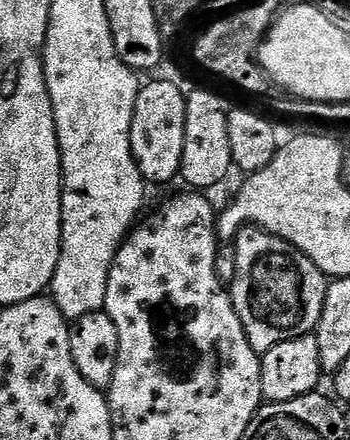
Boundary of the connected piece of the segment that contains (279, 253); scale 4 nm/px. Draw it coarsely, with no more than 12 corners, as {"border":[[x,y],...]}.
{"border":[[253,226],[228,291],[252,350],[311,335],[328,277]]}

